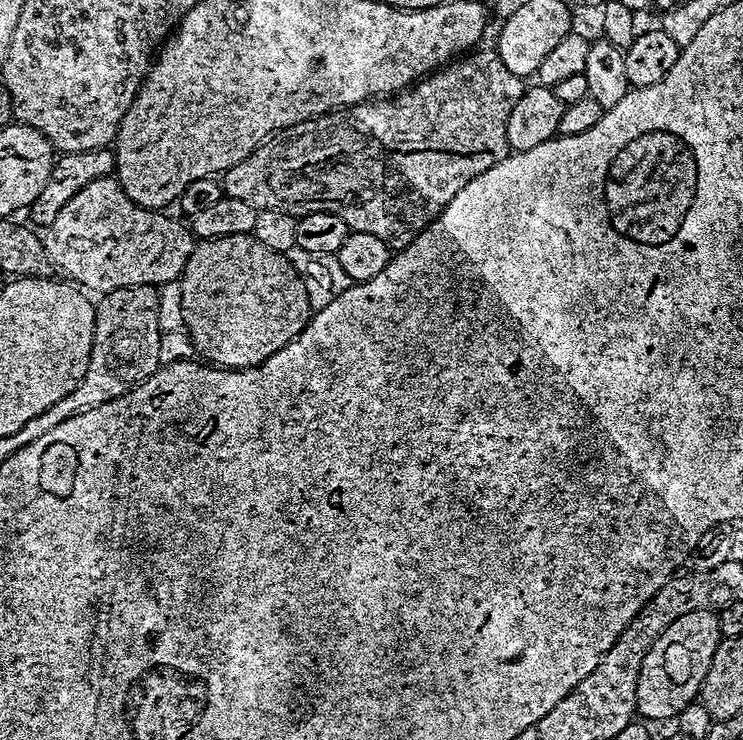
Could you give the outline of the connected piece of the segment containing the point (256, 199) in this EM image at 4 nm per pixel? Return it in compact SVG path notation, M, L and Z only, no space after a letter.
M472 50L453 59L443 68L437 68L435 72L428 73L414 84L409 84L401 92L393 92L391 96L365 100L364 103L352 104L349 108L337 108L334 112L323 112L320 116L311 115L307 118L297 119L289 128L283 128L282 131L275 132L273 136L263 140L249 156L242 158L242 162L230 166L227 172L223 173L222 187L225 196L238 198L241 202L254 206L257 212L282 210L297 218L315 212L338 214L338 218L342 218L342 222L346 222L349 230L362 234L378 234L378 238L382 238L382 242L386 242L388 248L399 250L410 246L410 242L414 242L414 238L418 238L418 234L422 234L422 230L426 230L426 226L430 226L430 222L434 222L434 218L438 218L438 214L442 214L442 210L450 202L450 198L454 198L454 194L458 194L458 190L462 190L462 186L466 186L466 182L470 182L478 174L490 170L490 166L502 162L510 154L506 138L506 122L510 118L510 110L514 110L514 102L518 102L518 98L522 98L526 84L521 77L510 74L510 70L506 70L506 62L502 62L502 58L495 50L480 51Z

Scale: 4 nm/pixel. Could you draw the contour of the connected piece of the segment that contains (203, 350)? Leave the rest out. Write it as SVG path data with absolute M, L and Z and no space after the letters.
M251 234L199 241L186 262L178 287L183 331L192 339L197 353L218 368L256 368L270 354L282 350L286 342L302 334L314 311L310 298L306 298L306 286L302 286L302 278L290 266L287 255L262 246Z

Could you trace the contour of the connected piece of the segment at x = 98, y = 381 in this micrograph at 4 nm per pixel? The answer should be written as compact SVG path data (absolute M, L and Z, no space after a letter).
M139 284L103 293L95 301L94 342L86 370L88 392L84 392L84 388L78 385L80 396L62 398L62 402L54 402L54 406L50 406L50 410L30 418L30 422L26 422L26 426L22 426L22 430L16 432L16 440L20 440L20 445L26 446L24 440L34 442L32 436L36 437L36 432L46 434L44 428L48 430L48 424L58 426L56 420L70 418L75 412L85 412L84 404L93 408L98 406L96 400L110 402L114 398L126 394L133 386L150 378L157 368L161 367L158 358L158 342L162 325L160 325L160 316L156 313L160 308L160 296L156 292L159 291L153 285Z

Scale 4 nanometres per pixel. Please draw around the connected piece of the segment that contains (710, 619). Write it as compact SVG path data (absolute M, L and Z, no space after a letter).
M714 610L690 611L659 633L639 671L636 687L637 713L647 721L673 719L678 712L699 697L714 650L722 637Z

